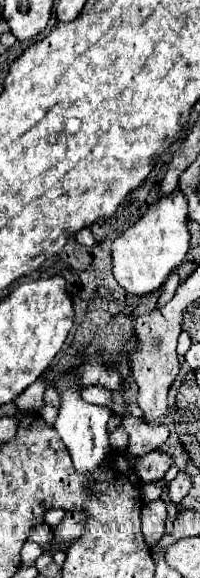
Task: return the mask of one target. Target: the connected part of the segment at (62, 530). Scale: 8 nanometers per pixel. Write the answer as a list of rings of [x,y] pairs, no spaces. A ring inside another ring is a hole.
[[[74,512],[72,516],[66,514],[64,520],[54,530],[54,542],[48,544],[44,550],[50,550],[58,542],[72,542],[72,540],[80,538],[84,534],[84,522],[86,522],[86,514],[84,512]]]

